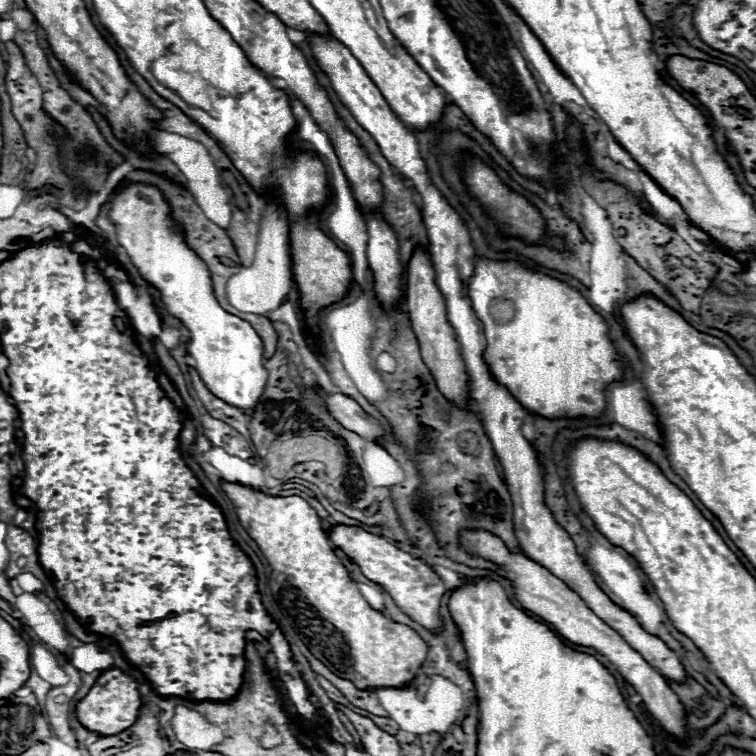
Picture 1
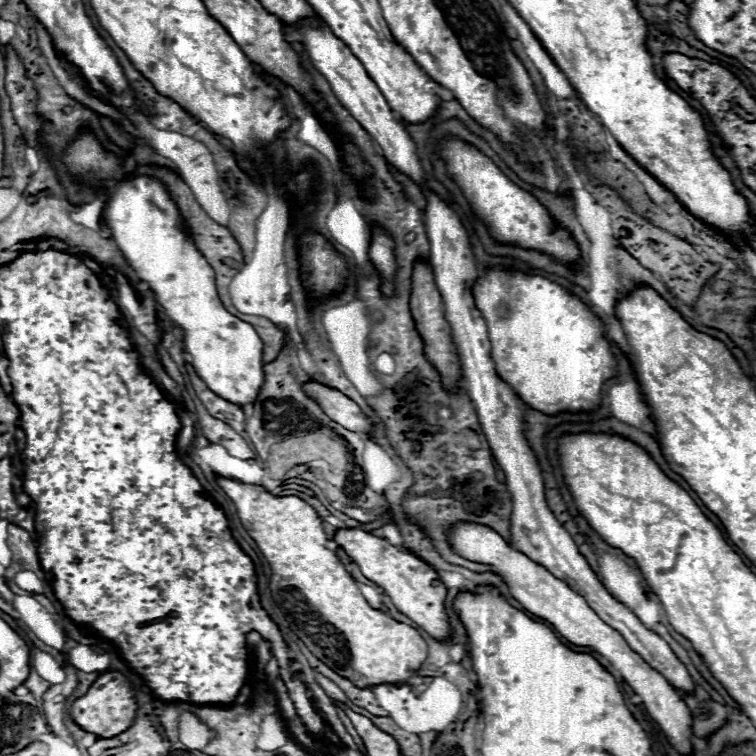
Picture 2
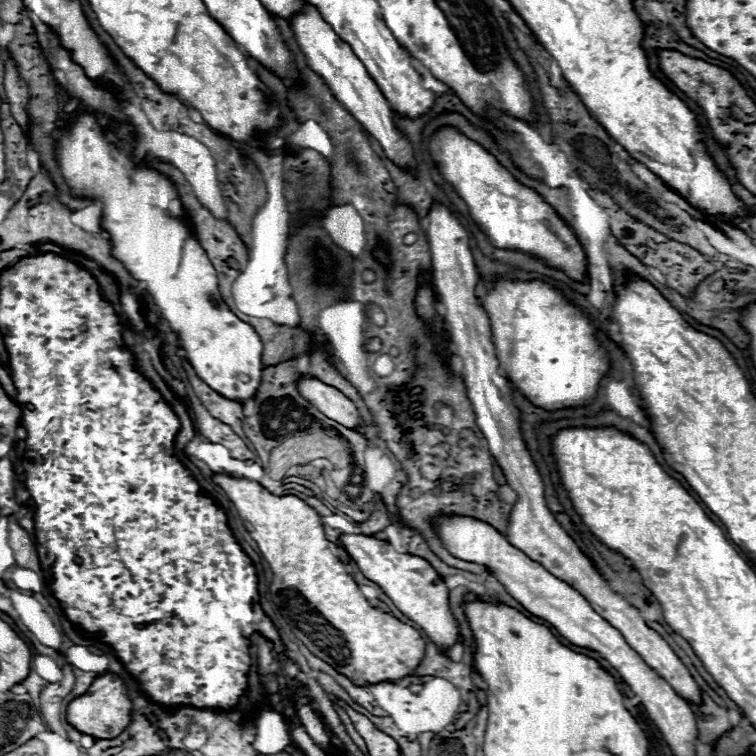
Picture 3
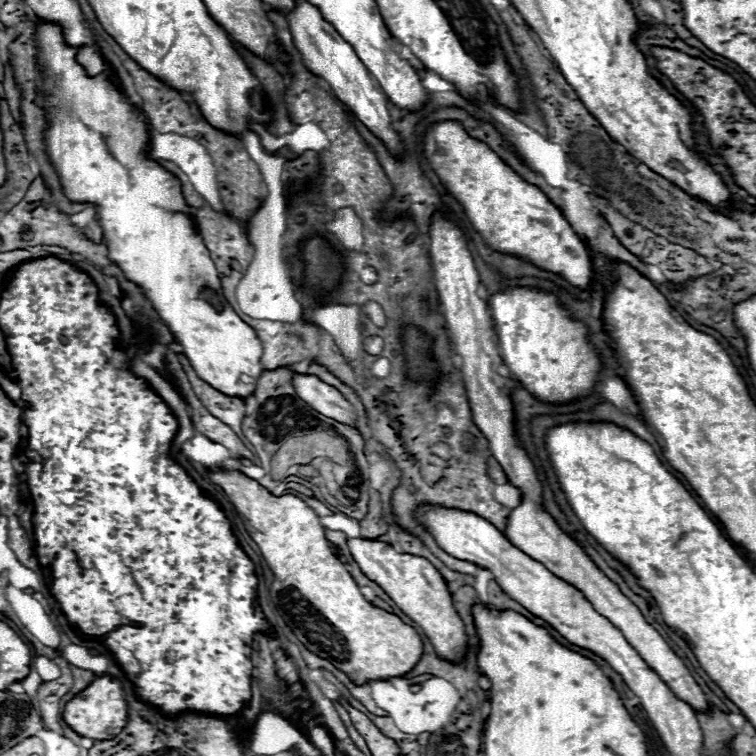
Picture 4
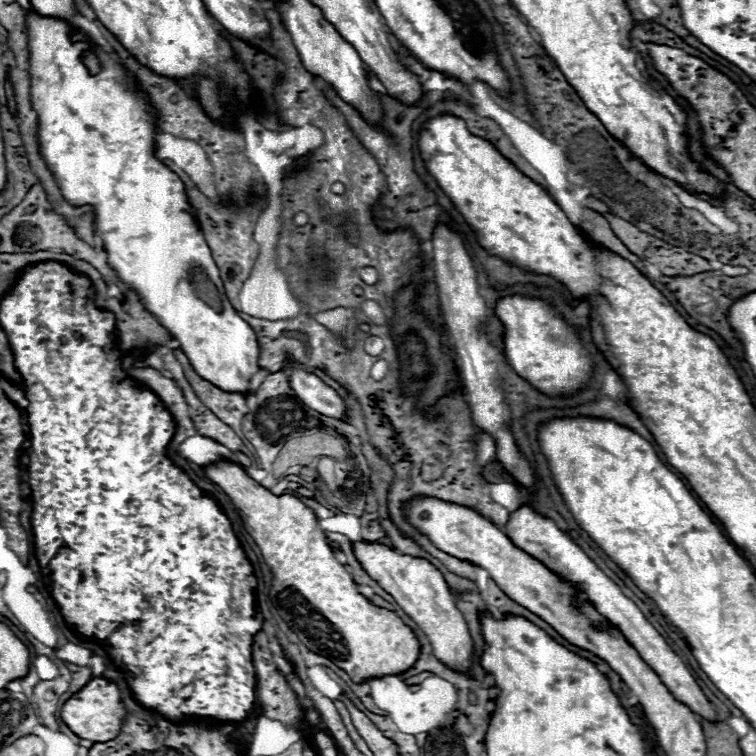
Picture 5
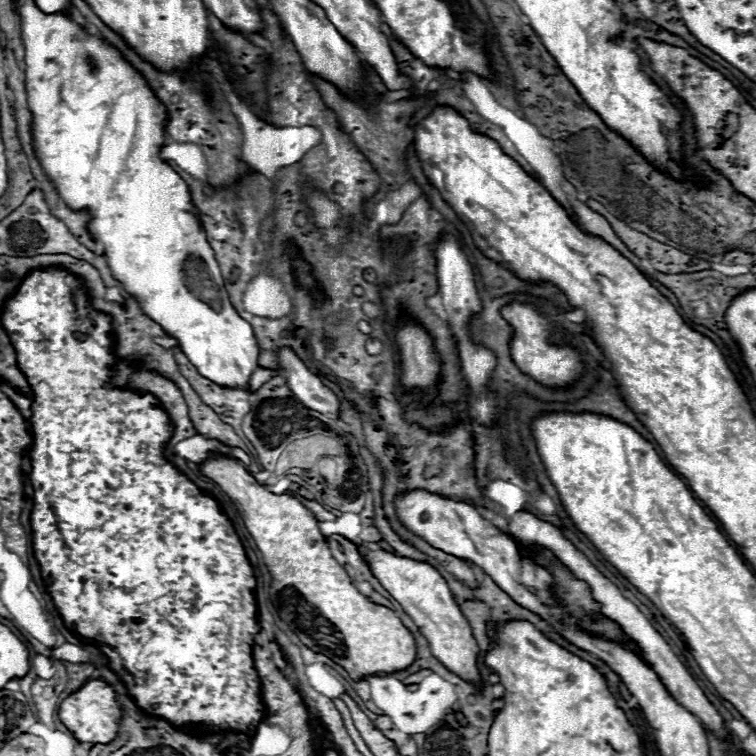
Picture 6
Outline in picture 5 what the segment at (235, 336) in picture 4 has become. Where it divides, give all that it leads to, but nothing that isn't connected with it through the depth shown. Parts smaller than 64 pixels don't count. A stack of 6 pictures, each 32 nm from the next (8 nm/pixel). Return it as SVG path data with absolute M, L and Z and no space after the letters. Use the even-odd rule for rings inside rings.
M26 12L26 24L30 30L28 46L32 50L32 106L40 116L38 138L44 160L56 176L62 196L74 206L90 204L94 208L94 222L102 232L110 266L114 266L118 276L142 296L148 310L182 344L182 352L188 356L200 378L208 380L224 392L250 394L250 380L260 370L258 338L254 330L238 316L224 294L218 266L212 260L212 252L204 242L204 236L200 234L192 206L188 206L184 184L152 154L156 126L148 112L146 100L136 100L136 96L126 86L124 68L110 60L108 54L96 44L94 52L102 60L102 70L96 76L90 76L88 68L80 62L80 52L90 48L90 44L72 44L68 40L70 28L66 22L44 18L36 12ZM198 274L202 274L202 278L216 292L216 298L210 304L198 296Z

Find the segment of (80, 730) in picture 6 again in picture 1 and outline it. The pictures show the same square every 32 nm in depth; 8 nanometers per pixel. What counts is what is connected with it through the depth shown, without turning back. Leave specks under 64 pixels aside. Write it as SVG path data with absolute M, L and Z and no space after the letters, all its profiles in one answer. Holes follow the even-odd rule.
M110 668L106 670L90 688L90 692L76 704L76 718L80 720L82 726L88 730L100 732L100 736L112 736L118 734L120 730L126 730L132 726L138 718L138 710L142 706L142 698L136 690L136 680L122 672L120 668Z

